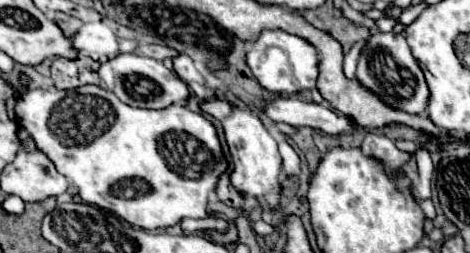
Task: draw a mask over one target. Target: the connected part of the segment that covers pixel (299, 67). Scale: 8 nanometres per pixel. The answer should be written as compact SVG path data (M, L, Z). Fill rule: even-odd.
M281 29L263 31L259 35L259 39L247 51L247 63L249 63L255 79L271 93L297 95L297 93L303 93L303 91L315 91L317 89L319 51L317 51L315 45L311 45L303 37L285 33Z

